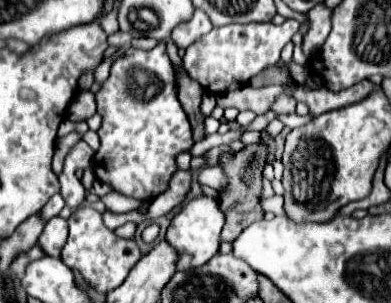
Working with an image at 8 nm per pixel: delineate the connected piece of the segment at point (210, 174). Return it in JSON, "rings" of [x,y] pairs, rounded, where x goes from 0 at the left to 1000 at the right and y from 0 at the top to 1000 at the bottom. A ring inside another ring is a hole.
{"rings":[[[550,545],[550,551],[519,551],[519,558],[509,564],[509,604],[514,604],[514,611],[529,611],[529,617],[540,617],[540,624],[565,630],[565,624],[581,611],[581,591],[575,591],[565,551]]]}

